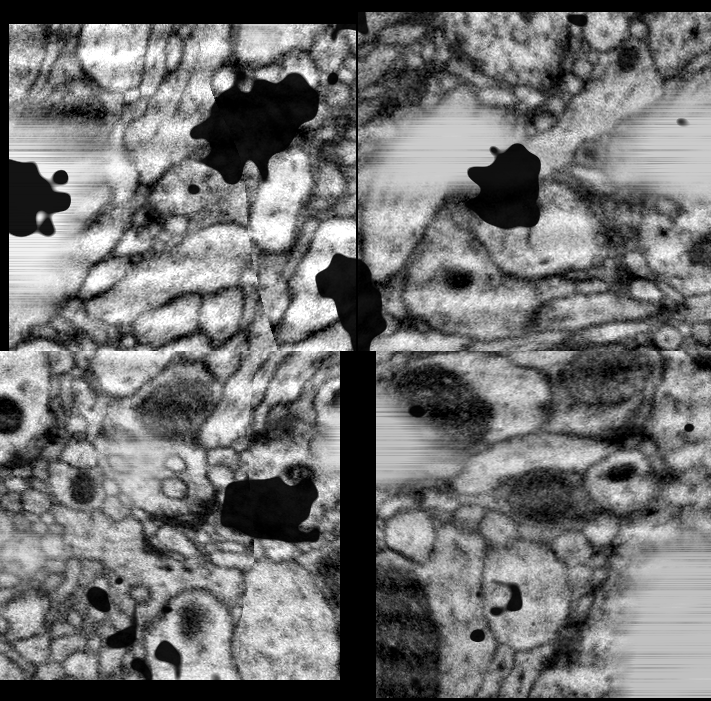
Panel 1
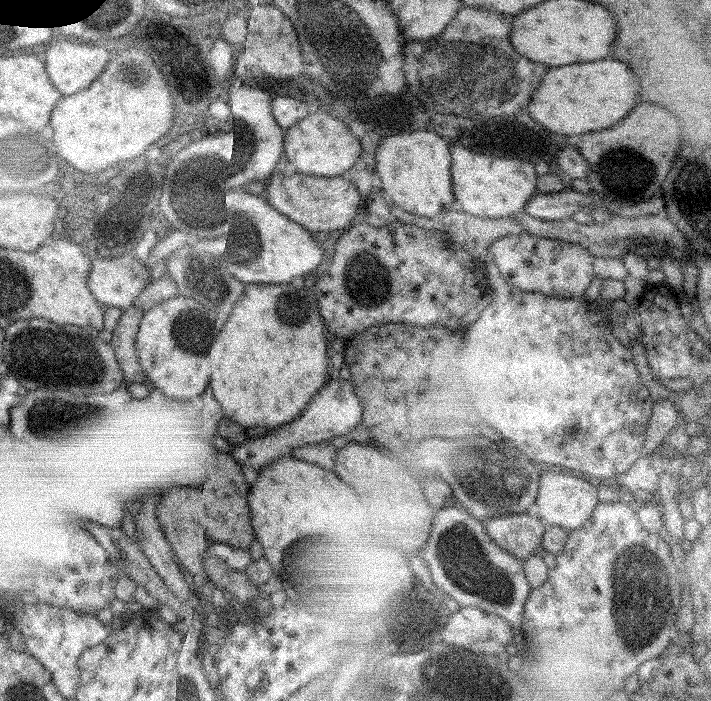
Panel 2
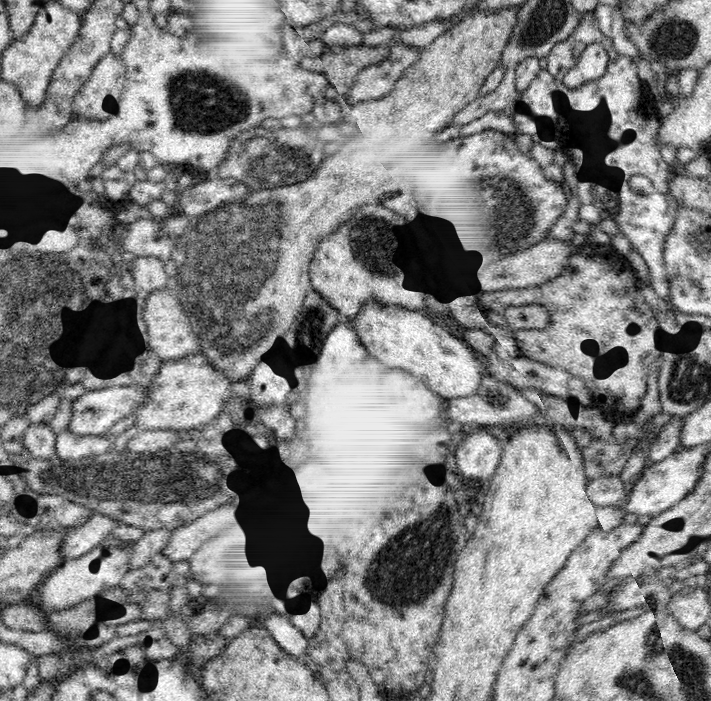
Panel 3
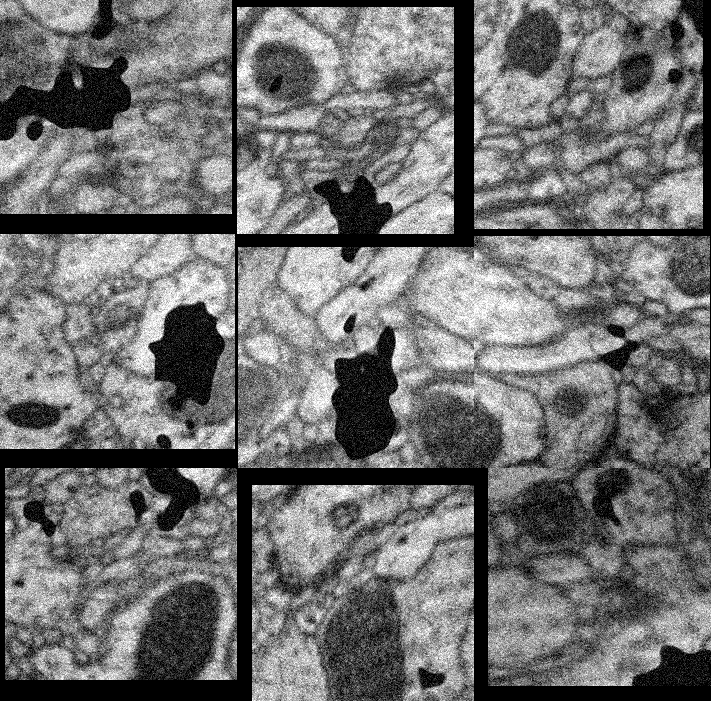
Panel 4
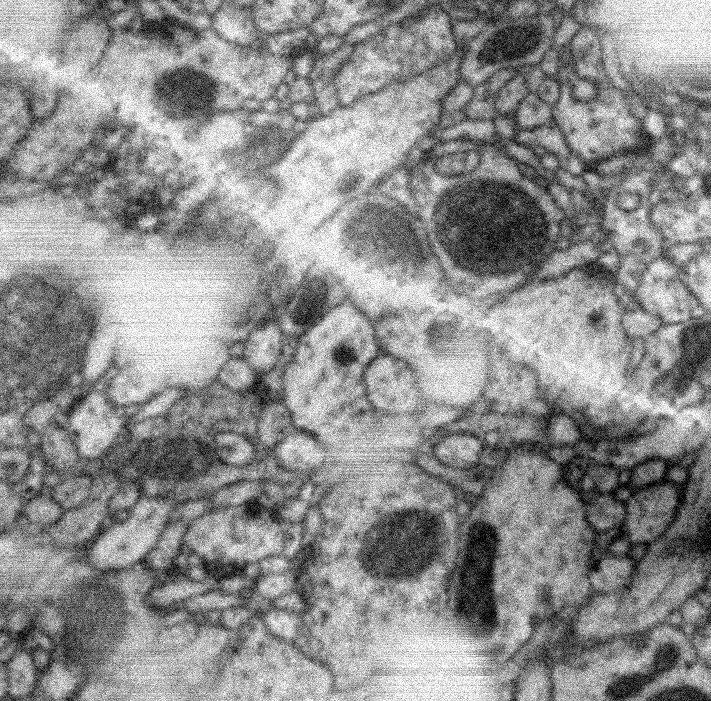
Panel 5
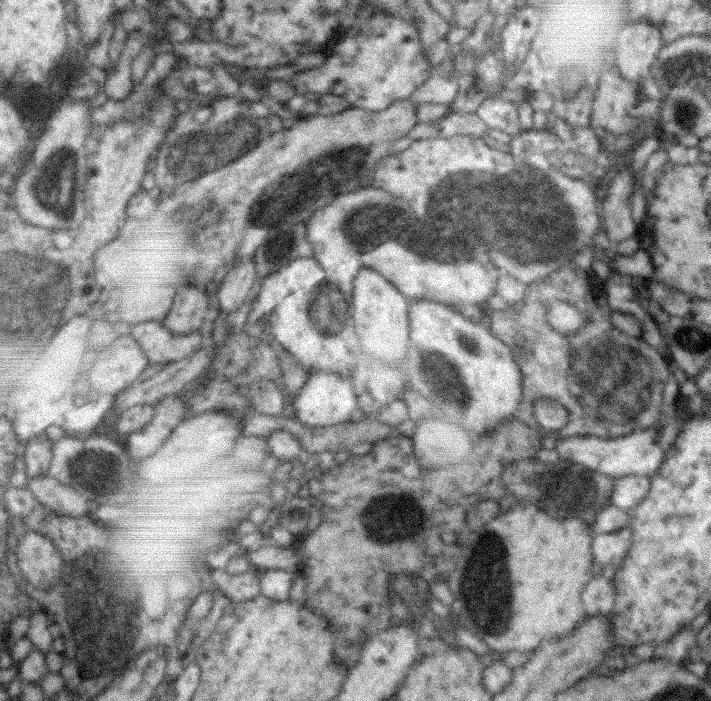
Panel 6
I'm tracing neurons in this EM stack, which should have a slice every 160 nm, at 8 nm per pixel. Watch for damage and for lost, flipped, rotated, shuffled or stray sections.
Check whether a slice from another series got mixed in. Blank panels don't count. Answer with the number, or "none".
2

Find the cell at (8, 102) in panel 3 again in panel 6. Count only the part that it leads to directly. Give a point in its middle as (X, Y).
(0, 133)

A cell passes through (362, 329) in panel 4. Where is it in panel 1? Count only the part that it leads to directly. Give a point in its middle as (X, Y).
(401, 348)

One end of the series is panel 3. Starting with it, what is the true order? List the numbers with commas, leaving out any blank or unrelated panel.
3, 5, 6, 1, 4

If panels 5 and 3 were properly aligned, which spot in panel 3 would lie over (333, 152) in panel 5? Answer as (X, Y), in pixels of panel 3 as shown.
(353, 168)

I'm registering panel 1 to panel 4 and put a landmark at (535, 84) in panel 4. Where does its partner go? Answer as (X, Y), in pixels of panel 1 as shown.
(527, 44)

